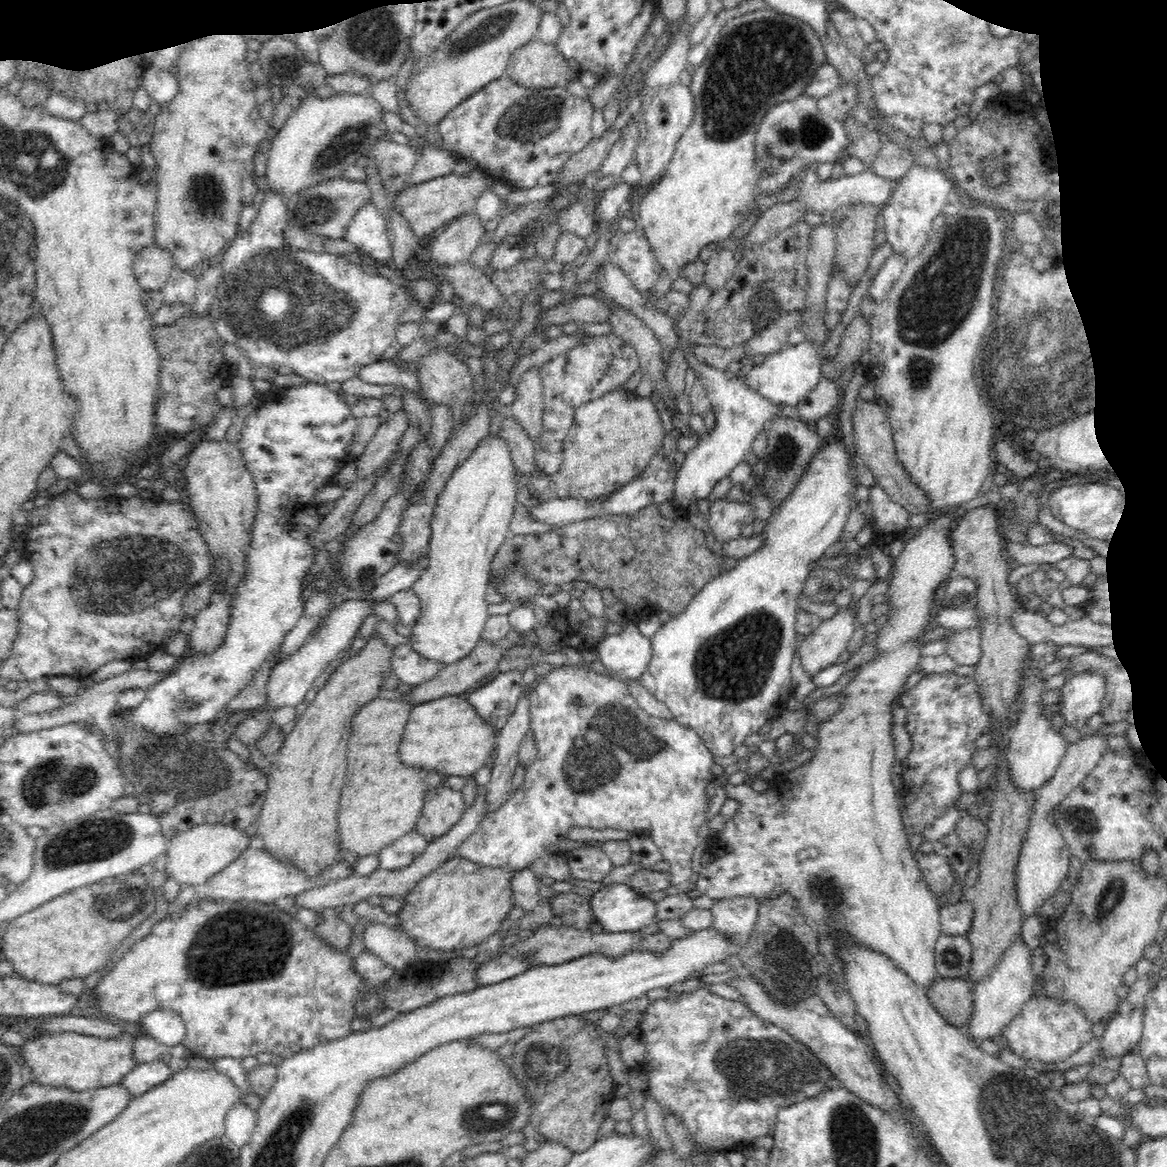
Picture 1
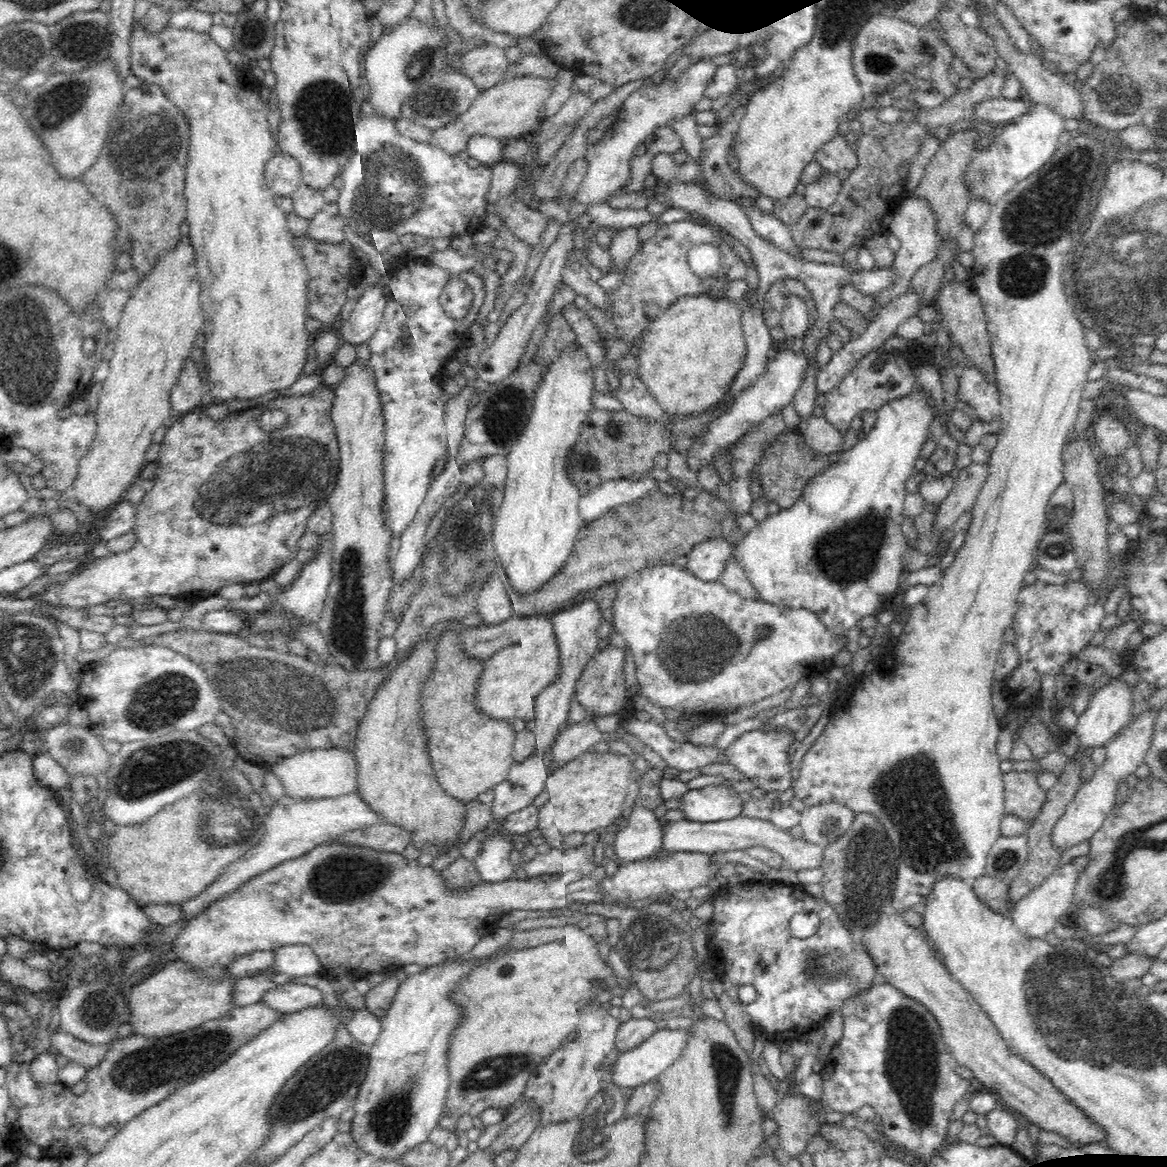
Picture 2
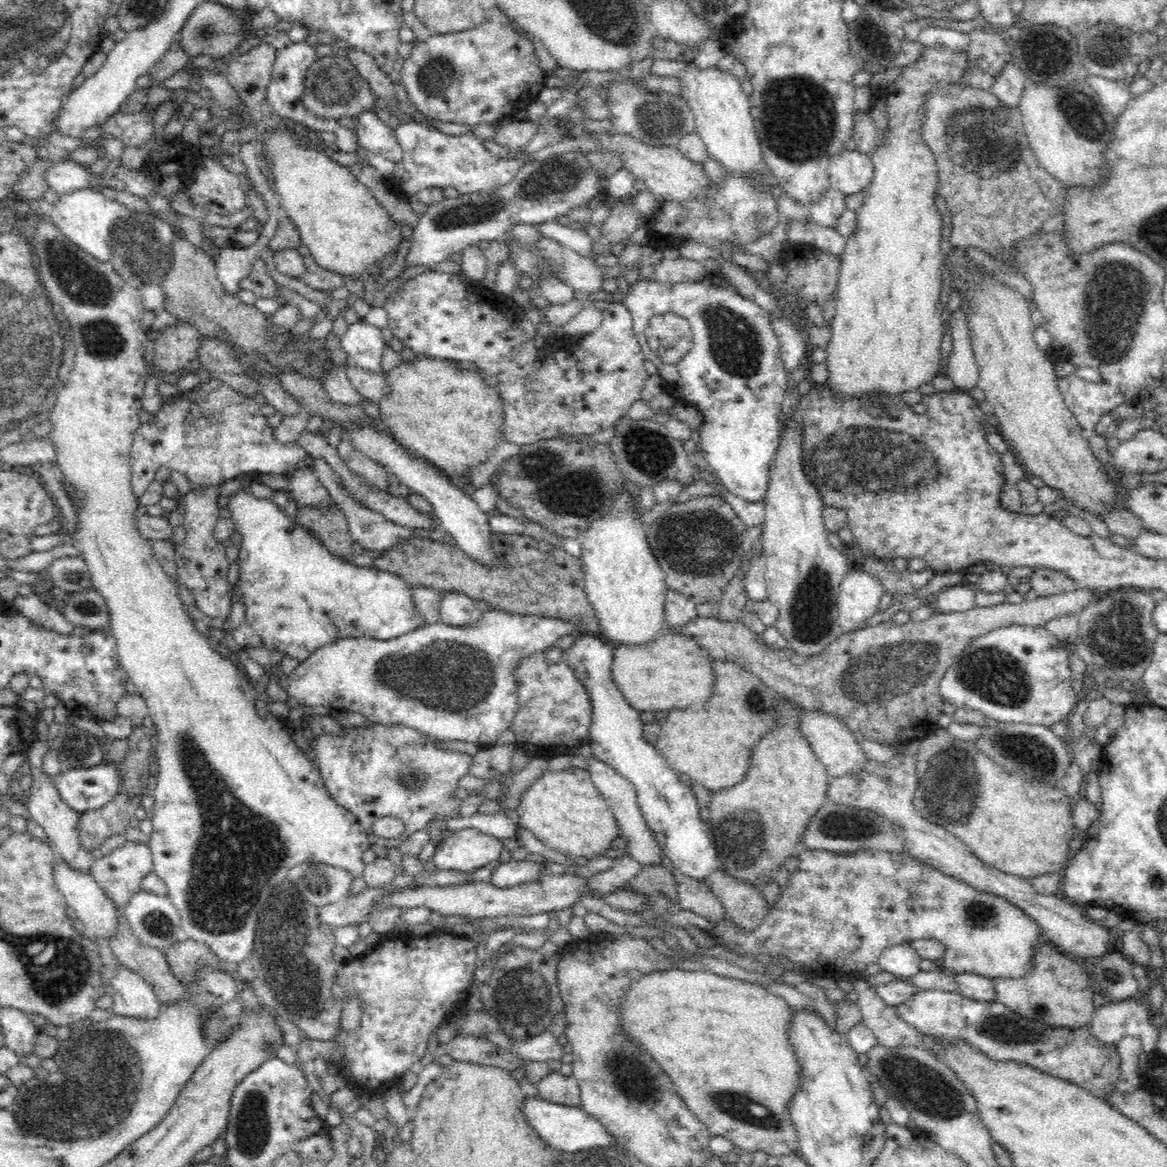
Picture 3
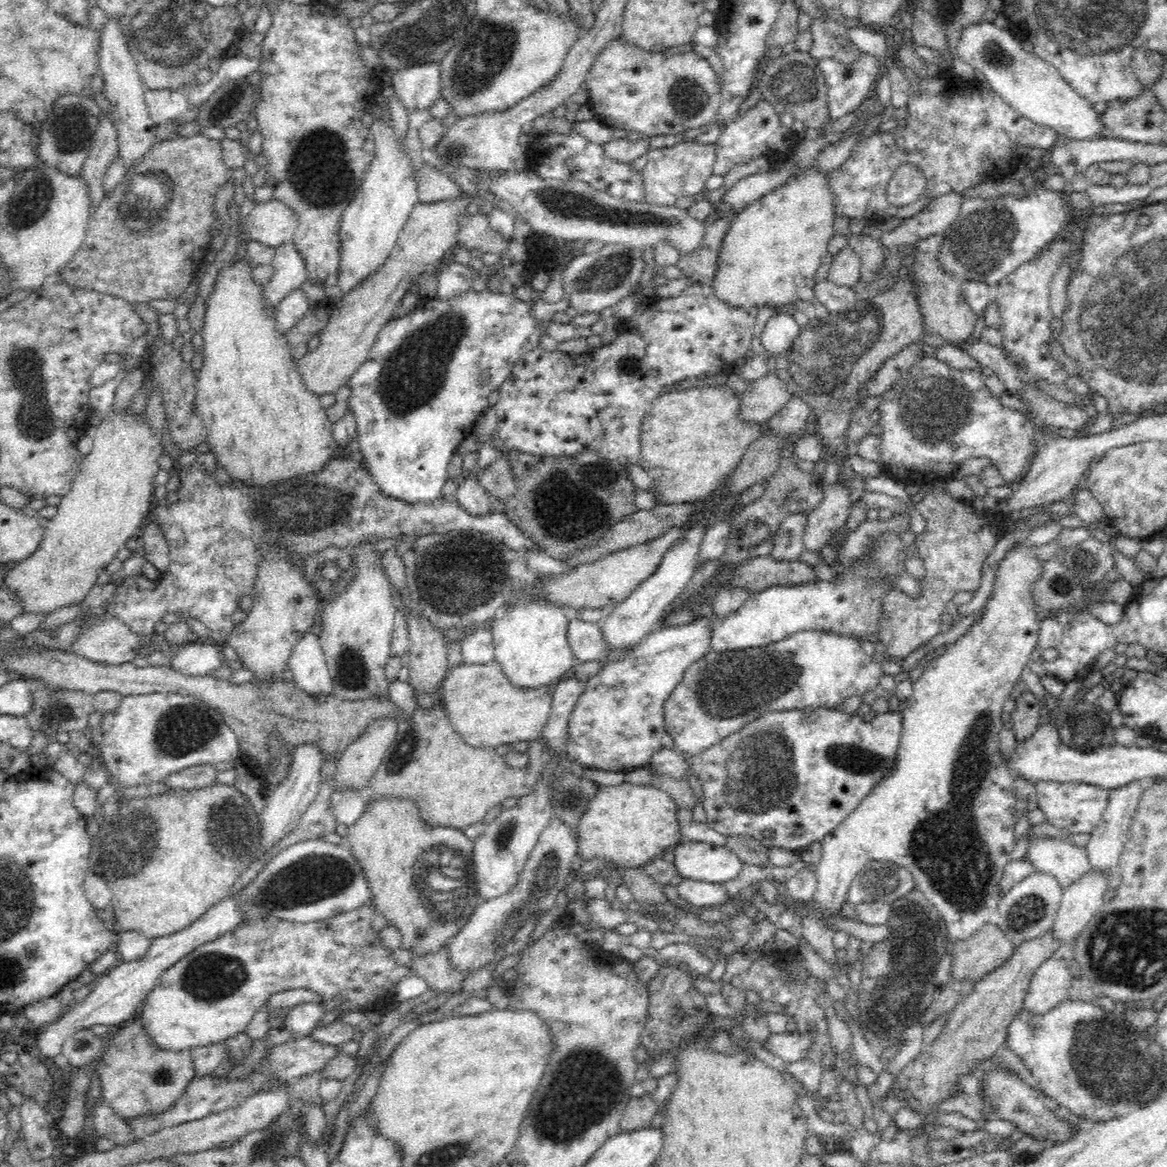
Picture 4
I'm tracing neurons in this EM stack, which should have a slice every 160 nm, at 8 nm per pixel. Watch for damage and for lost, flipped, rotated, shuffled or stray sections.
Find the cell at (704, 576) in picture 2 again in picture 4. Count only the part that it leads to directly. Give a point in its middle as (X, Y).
(618, 726)

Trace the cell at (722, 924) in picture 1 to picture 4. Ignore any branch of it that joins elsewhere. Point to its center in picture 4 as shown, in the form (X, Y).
(885, 882)

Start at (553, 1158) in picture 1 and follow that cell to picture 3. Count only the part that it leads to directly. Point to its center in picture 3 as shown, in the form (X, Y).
(556, 1088)

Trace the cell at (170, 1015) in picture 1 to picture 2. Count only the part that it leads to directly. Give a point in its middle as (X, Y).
(295, 960)

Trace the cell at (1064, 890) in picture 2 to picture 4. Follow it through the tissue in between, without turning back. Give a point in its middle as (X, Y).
(1050, 985)

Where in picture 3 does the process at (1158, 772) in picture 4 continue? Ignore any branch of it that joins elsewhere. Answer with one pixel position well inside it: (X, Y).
(86, 789)

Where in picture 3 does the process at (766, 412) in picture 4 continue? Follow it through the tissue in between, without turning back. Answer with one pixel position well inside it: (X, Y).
(374, 388)

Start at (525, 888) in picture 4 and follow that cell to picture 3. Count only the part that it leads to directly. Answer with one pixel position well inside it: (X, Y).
(620, 795)

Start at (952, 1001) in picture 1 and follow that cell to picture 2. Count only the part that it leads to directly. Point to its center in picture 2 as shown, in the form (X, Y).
(993, 891)

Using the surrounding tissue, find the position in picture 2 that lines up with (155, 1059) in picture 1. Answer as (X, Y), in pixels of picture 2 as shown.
(273, 984)

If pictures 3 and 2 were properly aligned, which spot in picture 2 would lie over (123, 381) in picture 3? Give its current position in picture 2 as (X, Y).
(1001, 318)

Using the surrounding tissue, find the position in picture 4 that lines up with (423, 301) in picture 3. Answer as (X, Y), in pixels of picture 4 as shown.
(711, 311)

